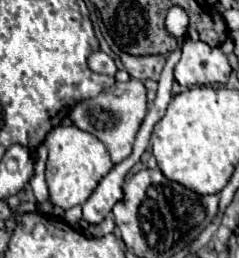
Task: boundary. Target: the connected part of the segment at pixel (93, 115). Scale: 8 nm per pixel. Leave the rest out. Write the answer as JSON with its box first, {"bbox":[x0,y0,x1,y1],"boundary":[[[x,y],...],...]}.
{"bbox":[70,79,146,165],"boundary":[[[130,79],[128,83],[116,81],[112,89],[102,91],[94,99],[86,99],[86,101],[78,103],[70,111],[70,119],[78,129],[96,135],[106,145],[114,165],[124,161],[132,153],[134,137],[140,129],[144,115],[146,115],[146,89],[138,79]]]}

